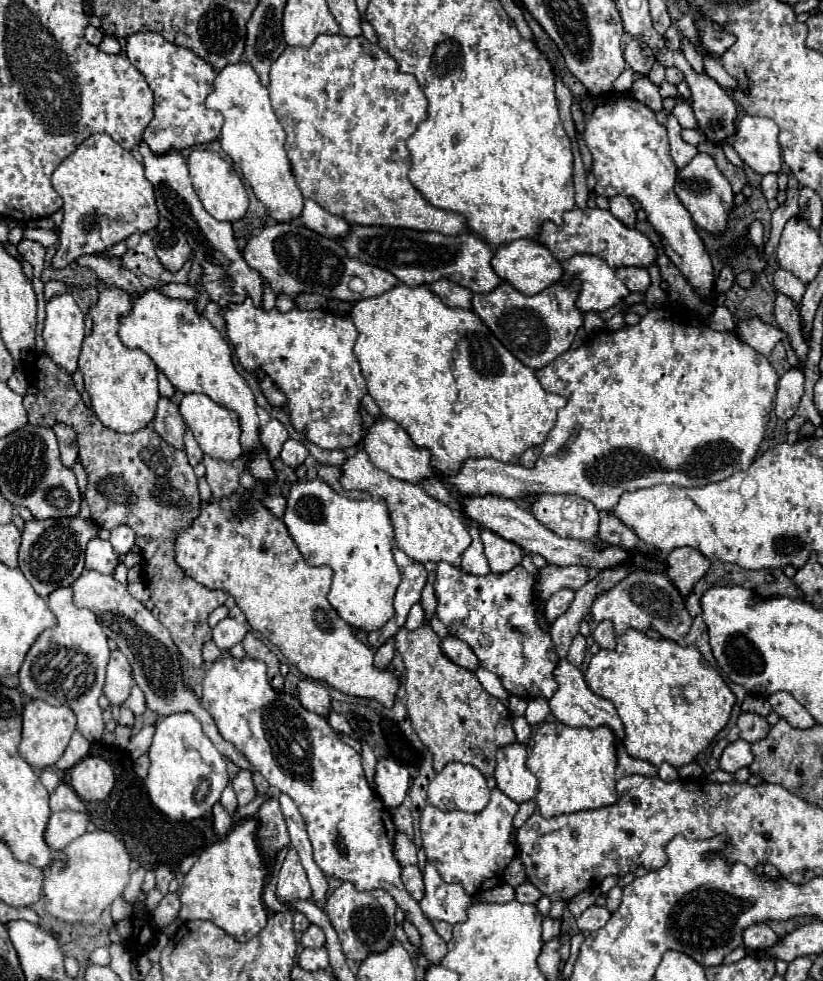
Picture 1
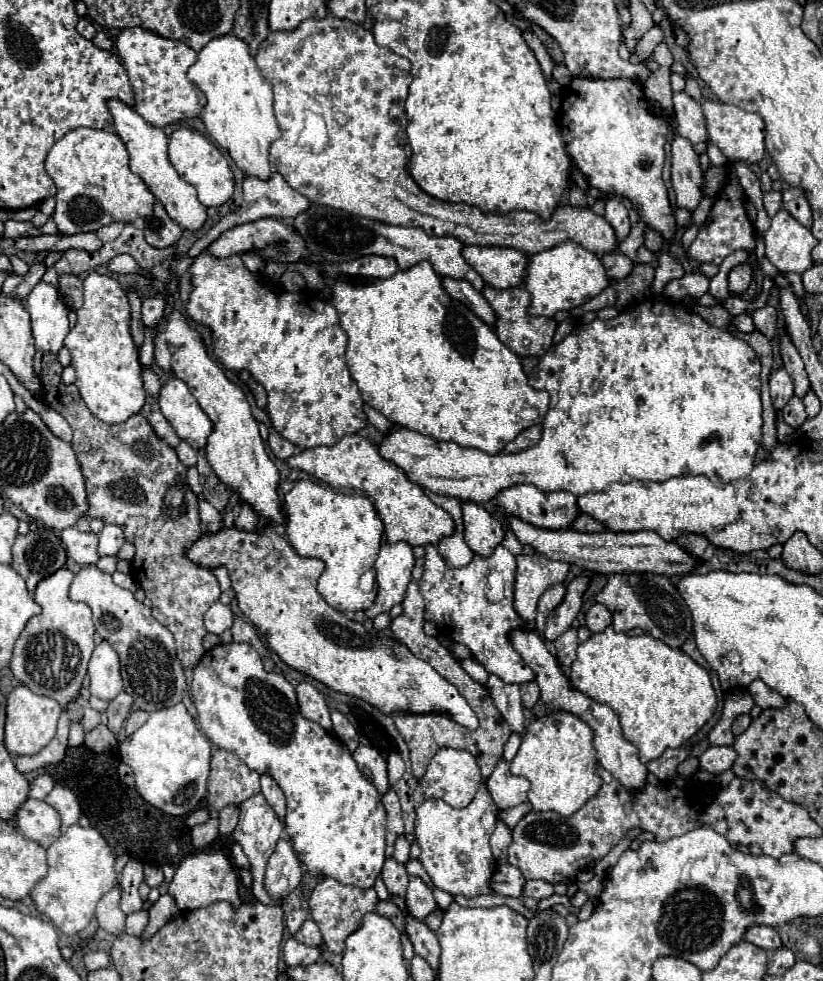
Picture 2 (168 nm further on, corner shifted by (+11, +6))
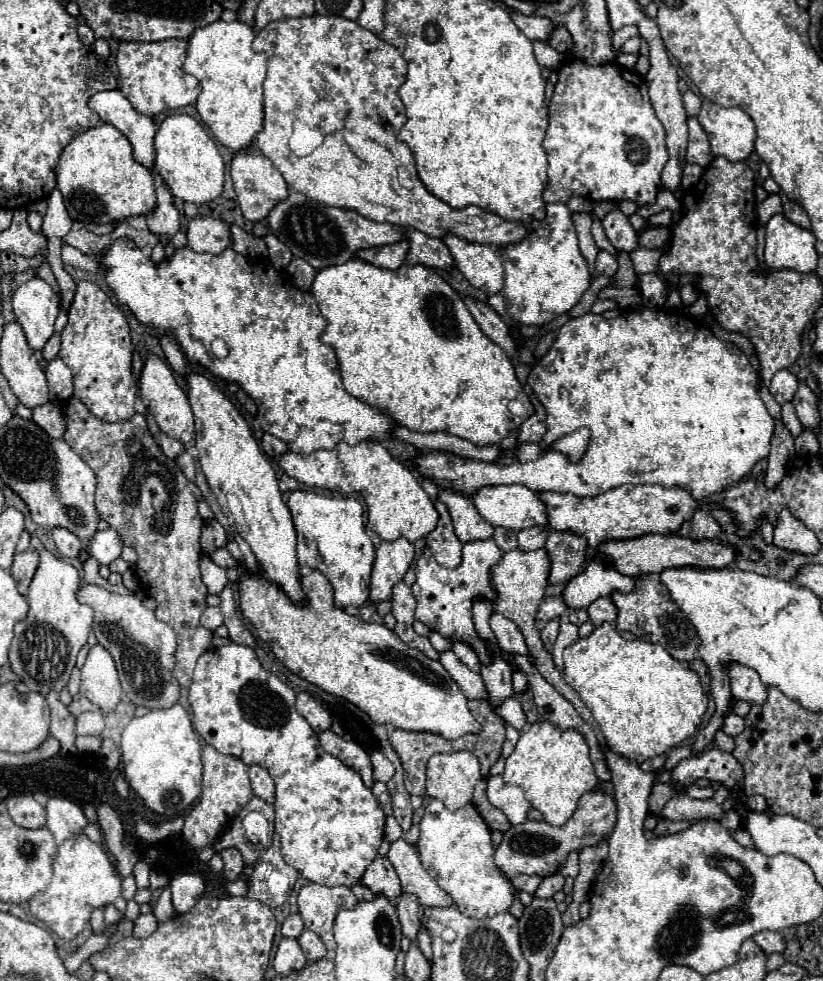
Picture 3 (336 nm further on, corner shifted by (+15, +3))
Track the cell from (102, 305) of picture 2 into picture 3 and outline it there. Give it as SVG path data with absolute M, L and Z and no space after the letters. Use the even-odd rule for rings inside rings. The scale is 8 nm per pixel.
M78 282L74 302L68 312L68 324L62 330L62 350L58 358L64 360L64 364L72 370L74 374L74 396L80 398L88 410L104 420L104 422L124 422L134 416L134 402L136 402L136 382L132 376L132 342L130 342L130 328L126 322L124 312L120 306L116 306L108 294L94 282Z

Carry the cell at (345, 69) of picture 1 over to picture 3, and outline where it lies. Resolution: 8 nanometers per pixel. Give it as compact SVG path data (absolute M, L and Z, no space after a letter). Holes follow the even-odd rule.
M314 14L268 24L254 38L252 48L268 56L268 76L264 80L264 130L256 136L256 148L260 148L260 152L272 160L290 190L302 192L304 196L324 206L354 210L372 222L388 222L400 228L414 228L432 238L454 234L474 244L504 248L522 242L530 234L524 222L504 220L498 214L492 214L478 206L456 210L446 202L434 198L418 180L414 156L410 148L398 140L398 132L406 122L404 104L398 96L398 88L406 80L408 64L394 46L386 44L366 28L360 28L352 20L346 20L342 16ZM294 118L324 132L322 146L316 148L310 156L300 158L288 148Z

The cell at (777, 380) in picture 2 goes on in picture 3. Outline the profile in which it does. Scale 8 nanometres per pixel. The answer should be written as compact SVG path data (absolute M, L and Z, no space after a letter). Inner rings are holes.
M780 370L780 372L772 378L772 382L770 382L770 394L774 396L774 400L776 400L778 404L790 402L792 396L794 396L794 392L796 392L796 388L798 388L798 380L796 380L796 376L794 376L792 372L788 372L788 370Z

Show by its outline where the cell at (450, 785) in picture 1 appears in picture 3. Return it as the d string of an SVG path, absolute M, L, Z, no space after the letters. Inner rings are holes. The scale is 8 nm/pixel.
M454 752L454 754L434 754L428 760L426 770L426 796L444 802L448 810L460 810L472 802L472 792L480 780L480 764L472 752Z

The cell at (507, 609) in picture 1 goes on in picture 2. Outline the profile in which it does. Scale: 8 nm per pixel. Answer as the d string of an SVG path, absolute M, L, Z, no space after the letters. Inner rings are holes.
M426 545L424 549L426 549L424 575L418 581L420 593L422 593L424 603L426 603L424 619L434 623L442 635L446 631L446 635L452 641L464 643L472 651L474 659L480 665L484 665L484 669L488 673L498 675L504 683L534 681L536 675L532 673L532 669L528 669L528 665L524 665L522 657L512 647L510 637L508 637L512 629L526 627L526 623L518 617L518 613L512 607L514 573L516 573L514 555L506 547L498 545L492 555L488 555L488 557L474 555L474 559L466 567L456 569L456 567L450 567L442 561L442 557L438 555L438 549L434 545ZM490 571L498 571L506 583L506 593L504 593L504 599L500 603L488 603L484 597L484 585L486 585Z

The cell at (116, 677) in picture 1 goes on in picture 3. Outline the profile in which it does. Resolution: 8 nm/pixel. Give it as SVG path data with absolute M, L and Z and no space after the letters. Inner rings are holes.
M100 644L90 648L86 664L82 666L80 696L100 706L104 714L112 712L122 698L122 688L120 688L114 660L110 652Z

